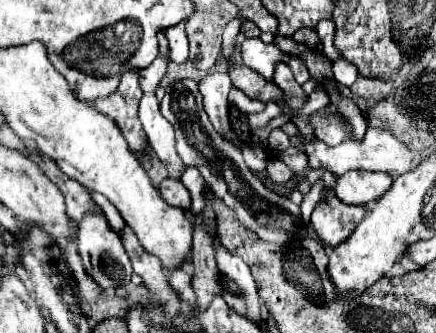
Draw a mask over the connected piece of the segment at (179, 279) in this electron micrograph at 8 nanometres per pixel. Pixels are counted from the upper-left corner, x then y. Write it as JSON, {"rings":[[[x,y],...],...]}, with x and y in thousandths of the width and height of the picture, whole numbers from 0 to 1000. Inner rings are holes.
{"rings":[[[401,811],[392,829],[388,829],[388,853],[415,883],[415,895],[433,913],[433,919],[443,919],[443,907],[447,907],[447,883],[443,883],[443,871],[438,871],[438,823],[433,817],[424,817],[424,811]]]}

